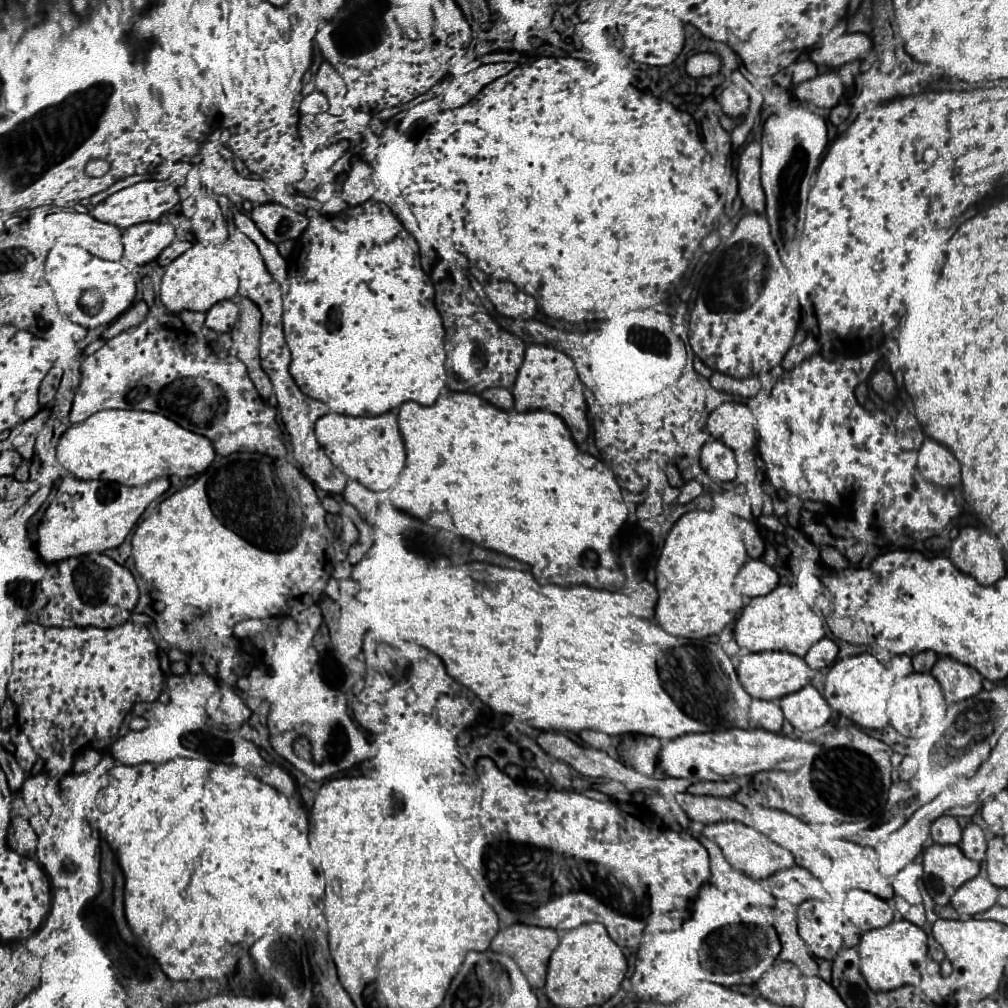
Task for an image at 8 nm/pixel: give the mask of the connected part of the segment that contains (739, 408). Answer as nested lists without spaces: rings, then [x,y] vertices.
[[[722,403],[710,413],[706,427],[736,453],[748,453],[756,445],[754,415],[744,403]]]

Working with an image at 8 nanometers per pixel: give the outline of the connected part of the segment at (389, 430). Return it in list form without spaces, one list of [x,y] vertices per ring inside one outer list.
[[[328,413],[316,421],[316,439],[330,461],[342,469],[348,479],[362,483],[370,491],[392,489],[406,465],[406,445],[394,413],[378,417],[346,417]]]

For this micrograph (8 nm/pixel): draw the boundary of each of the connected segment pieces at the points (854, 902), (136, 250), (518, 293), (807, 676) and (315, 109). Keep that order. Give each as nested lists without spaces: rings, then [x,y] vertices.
[[[852,889],[848,893],[844,911],[850,917],[850,921],[856,927],[860,927],[862,933],[880,929],[892,921],[892,909],[888,907],[888,903],[876,895],[860,891],[860,889]]]
[[[152,221],[152,223],[132,225],[124,231],[124,259],[140,265],[150,263],[174,239],[176,239],[176,231],[170,223]]]
[[[488,279],[484,285],[486,299],[494,305],[494,309],[506,317],[514,319],[532,319],[536,315],[536,301],[528,297],[522,289],[516,289],[510,281]]]
[[[788,651],[748,653],[740,659],[740,667],[738,667],[738,677],[740,677],[740,683],[744,685],[744,689],[752,697],[770,699],[770,701],[804,689],[806,685],[812,683],[814,675],[816,673],[810,669],[810,665],[802,657],[796,657],[794,653],[788,653]]]
[[[314,91],[310,95],[306,95],[300,103],[300,111],[302,113],[310,113],[310,115],[318,115],[322,111],[328,111],[328,101],[320,91]]]

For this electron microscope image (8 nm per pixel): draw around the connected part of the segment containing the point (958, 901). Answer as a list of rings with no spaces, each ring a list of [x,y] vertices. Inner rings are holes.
[[[978,875],[972,881],[966,881],[960,889],[956,889],[950,905],[960,915],[976,915],[994,907],[996,895],[998,895],[998,889],[986,877]]]

